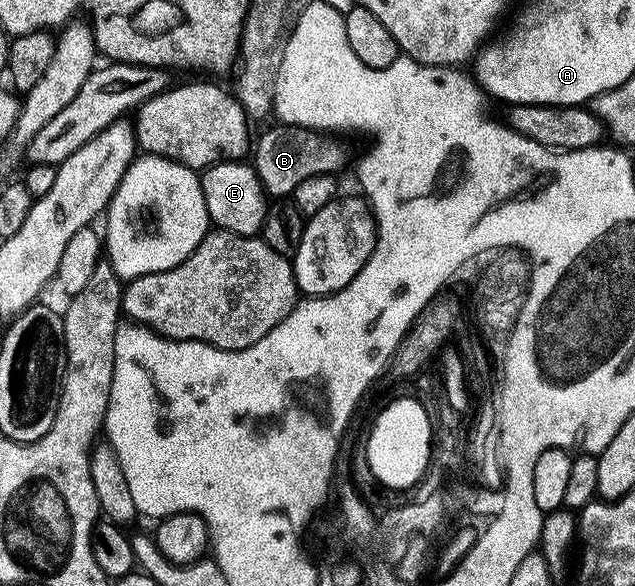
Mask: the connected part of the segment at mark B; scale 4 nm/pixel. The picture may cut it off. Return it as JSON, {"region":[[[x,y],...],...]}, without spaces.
{"region":[[[274,125],[271,131],[257,136],[252,151],[252,166],[260,177],[267,196],[282,201],[292,197],[296,189],[317,175],[334,175],[342,163],[342,151],[333,143],[331,136],[317,131],[308,131],[304,127]]]}

